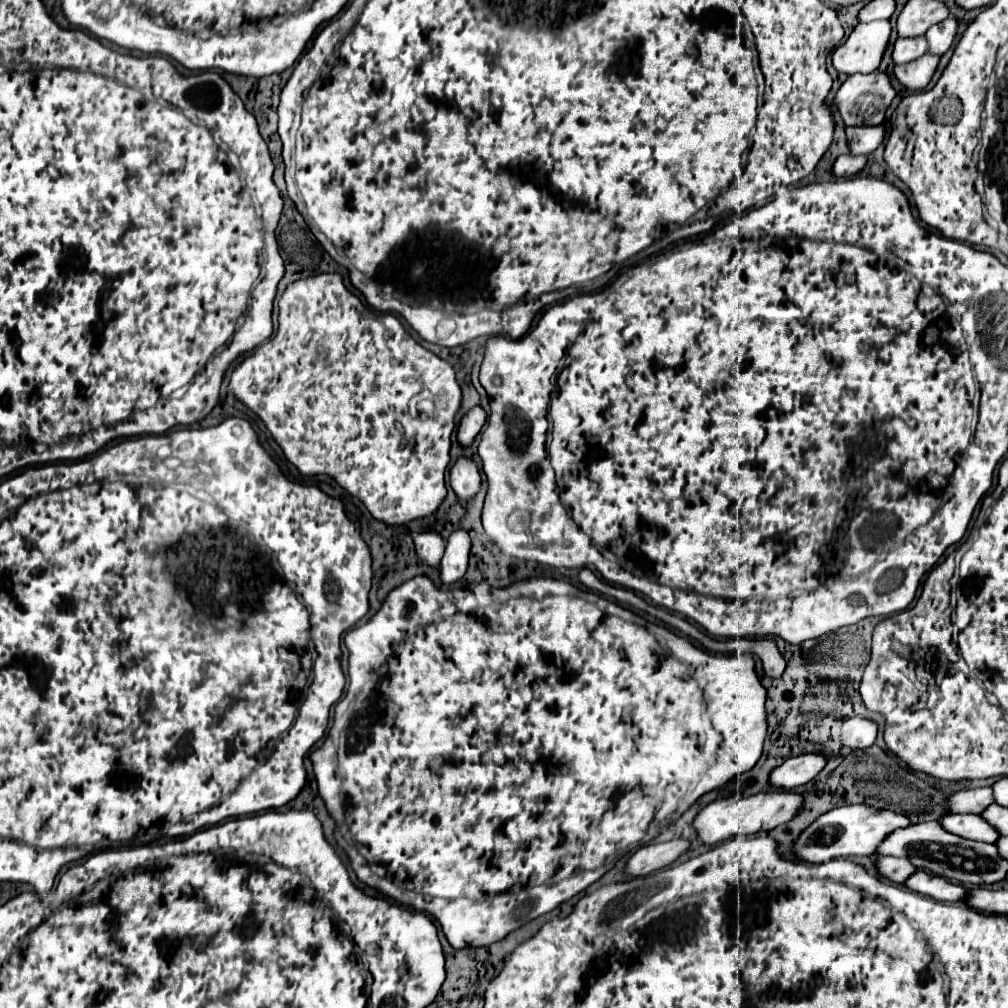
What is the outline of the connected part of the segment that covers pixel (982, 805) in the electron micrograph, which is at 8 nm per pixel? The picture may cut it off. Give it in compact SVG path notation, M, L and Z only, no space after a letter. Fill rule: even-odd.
M990 787L978 789L960 789L946 795L948 813L982 813L990 803L994 803Z

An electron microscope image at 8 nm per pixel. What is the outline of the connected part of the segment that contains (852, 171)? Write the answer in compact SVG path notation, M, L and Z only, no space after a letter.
M840 155L832 167L832 175L834 177L854 177L858 171L862 171L866 165L866 157L864 155Z

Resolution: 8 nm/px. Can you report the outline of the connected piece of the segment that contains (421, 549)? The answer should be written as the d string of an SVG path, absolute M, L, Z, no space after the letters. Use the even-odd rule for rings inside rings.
M422 533L422 535L414 535L414 545L416 545L416 555L432 569L440 567L440 559L444 553L444 539L434 533Z

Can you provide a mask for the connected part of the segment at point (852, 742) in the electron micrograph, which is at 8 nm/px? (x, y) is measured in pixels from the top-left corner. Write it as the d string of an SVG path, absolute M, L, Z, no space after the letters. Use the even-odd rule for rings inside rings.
M850 717L842 725L842 745L850 749L866 749L876 739L876 723L862 717Z

